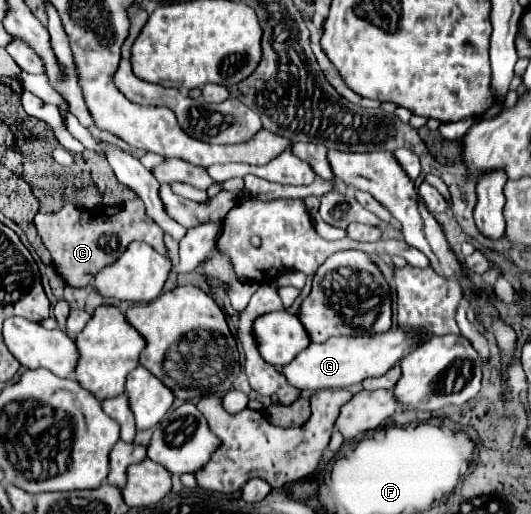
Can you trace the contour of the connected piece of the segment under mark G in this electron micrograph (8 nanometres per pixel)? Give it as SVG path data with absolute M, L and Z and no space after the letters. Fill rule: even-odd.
M398 326L390 328L384 334L374 336L340 336L328 338L322 344L306 346L292 362L280 366L278 372L288 380L290 386L298 390L322 390L322 388L346 388L358 384L372 376L382 376L388 368L400 362L404 352L416 344L414 336L406 336L406 332L398 332Z

